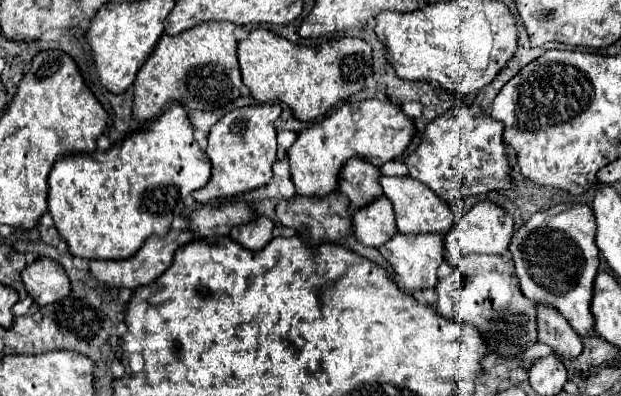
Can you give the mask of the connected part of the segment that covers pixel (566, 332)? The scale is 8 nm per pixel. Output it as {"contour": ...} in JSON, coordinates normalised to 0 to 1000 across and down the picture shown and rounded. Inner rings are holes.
{"contour":[[[866,768],[866,859],[882,869],[902,904],[931,904],[937,889],[934,848],[889,773]]]}

